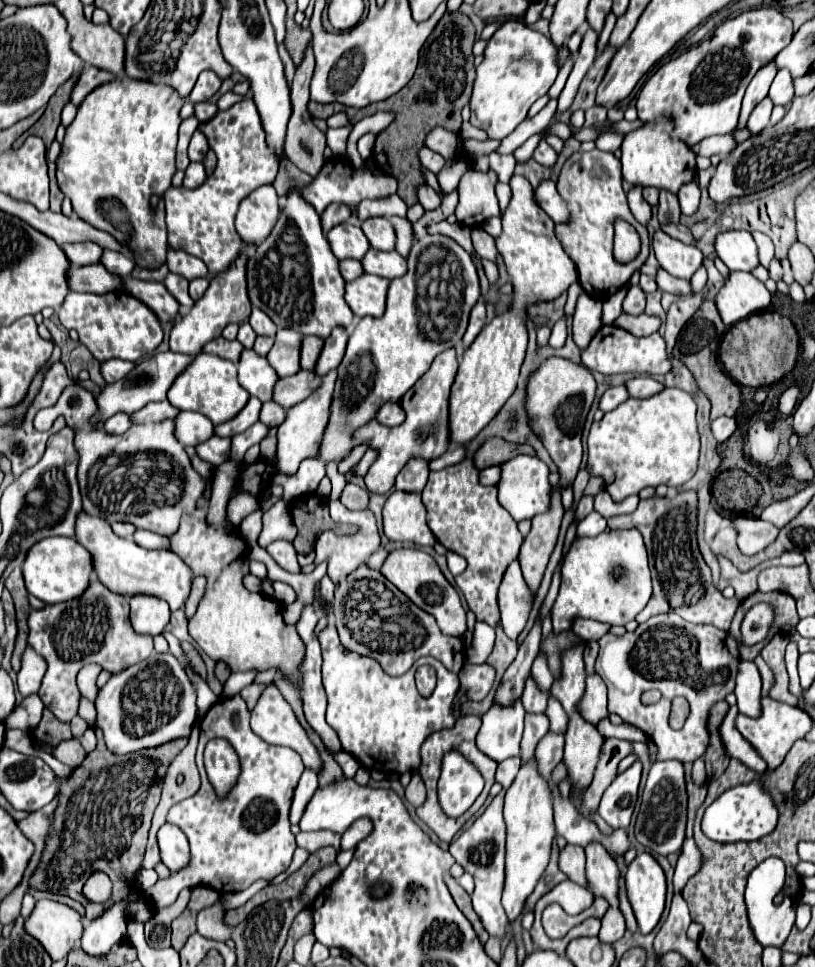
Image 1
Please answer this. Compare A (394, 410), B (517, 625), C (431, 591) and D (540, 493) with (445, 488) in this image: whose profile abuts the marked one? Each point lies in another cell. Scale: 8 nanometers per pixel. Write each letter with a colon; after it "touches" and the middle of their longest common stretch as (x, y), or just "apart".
A: apart
B: touches (498, 589)
C: touches (457, 589)
D: touches (503, 506)

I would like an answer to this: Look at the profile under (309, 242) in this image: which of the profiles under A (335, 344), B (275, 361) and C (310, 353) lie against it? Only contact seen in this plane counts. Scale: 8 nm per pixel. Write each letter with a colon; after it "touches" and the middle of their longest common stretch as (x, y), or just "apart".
A: touches (334, 329)
B: touches (291, 328)
C: touches (314, 335)

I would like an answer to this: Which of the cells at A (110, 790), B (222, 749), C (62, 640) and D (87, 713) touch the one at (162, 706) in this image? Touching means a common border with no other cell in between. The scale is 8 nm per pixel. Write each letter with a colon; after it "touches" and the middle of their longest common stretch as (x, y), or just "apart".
A: touches (136, 751)
B: apart
C: touches (134, 663)
D: touches (95, 714)

